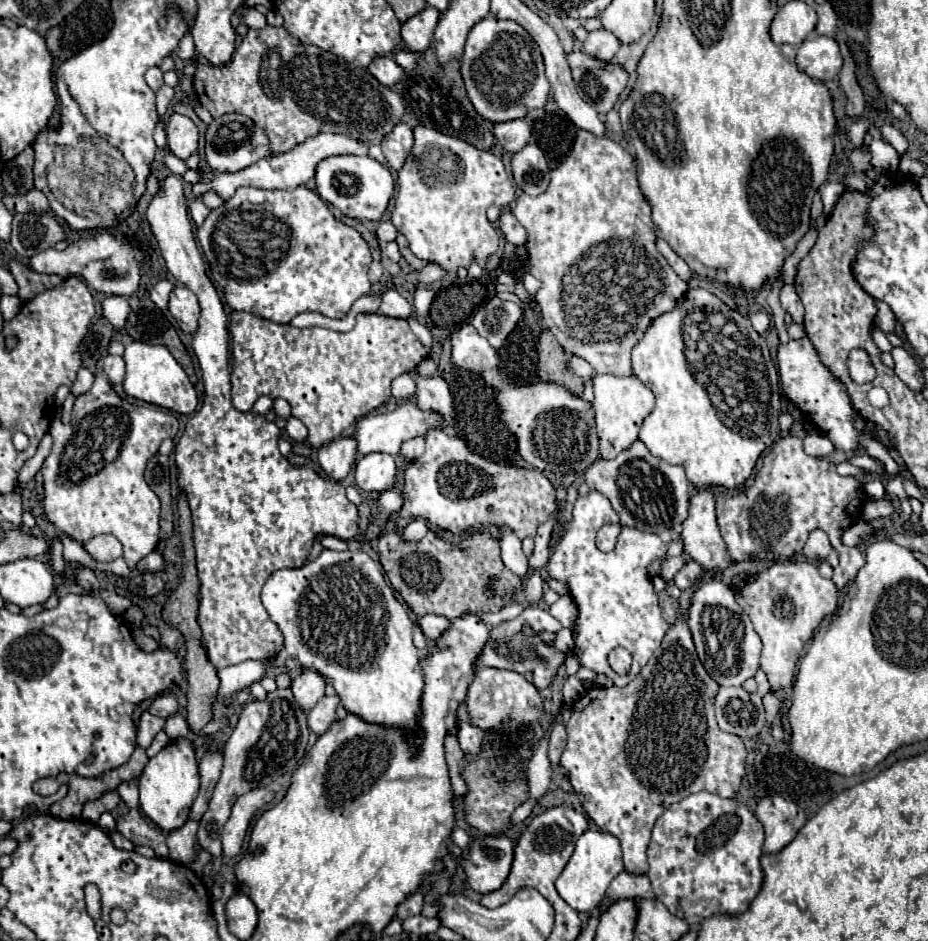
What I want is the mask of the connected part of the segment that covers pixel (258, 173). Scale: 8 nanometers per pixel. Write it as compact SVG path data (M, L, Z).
M321 132L321 134L315 134L315 136L307 138L305 142L297 144L289 152L275 154L275 156L269 156L269 158L261 158L255 164L251 164L251 166L247 166L247 168L243 168L239 172L215 172L211 180L193 184L193 194L199 198L205 192L215 192L223 200L229 200L239 186L253 186L253 188L263 188L263 190L293 190L297 186L303 186L309 178L315 176L315 168L317 168L317 164L323 158L337 156L337 154L357 154L357 156L363 156L363 154L369 152L369 146L371 146L369 142L357 140L351 134Z

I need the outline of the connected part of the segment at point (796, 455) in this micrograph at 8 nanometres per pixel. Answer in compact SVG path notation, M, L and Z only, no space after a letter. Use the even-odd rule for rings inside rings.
M785 436L773 442L769 448L769 454L763 460L763 468L757 472L753 484L745 488L743 492L727 492L717 498L717 522L721 528L721 536L727 544L727 552L733 562L745 562L745 560L755 560L755 558L775 558L775 560L791 560L801 556L801 548L807 542L807 536L811 530L825 530L831 546L839 552L839 568L833 574L833 582L839 592L847 588L849 582L857 576L859 568L865 564L865 554L855 546L847 548L841 538L843 532L855 522L855 506L857 500L859 504L863 502L863 484L853 478L853 476L839 476L835 472L835 464L825 460L825 458L815 458L803 452L803 442L801 438L795 436Z

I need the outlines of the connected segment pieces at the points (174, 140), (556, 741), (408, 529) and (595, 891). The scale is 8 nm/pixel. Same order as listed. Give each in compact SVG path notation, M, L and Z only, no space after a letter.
M173 112L169 122L167 122L167 140L169 140L169 148L171 152L181 158L187 160L193 152L197 152L197 142L199 142L199 130L193 124L191 118Z
M561 718L555 722L555 728L553 728L553 732L551 732L551 738L549 738L549 760L555 764L555 766L559 766L559 770L561 770L561 774L563 774L563 778L567 778L567 772L565 772L565 768L561 766L561 762L559 762L559 758L561 758L561 752L563 752L563 748L565 748L565 736L567 736L567 730L565 730L565 726L561 724Z
M421 518L411 520L411 522L401 530L401 538L407 540L407 542L419 542L425 534L427 534L427 524L425 524L425 520L421 520Z
M585 830L583 836L575 844L575 852L571 860L567 862L565 870L557 878L555 886L559 896L577 912L591 912L593 908L599 906L603 900L611 880L623 872L623 860L621 860L621 844L619 838L613 834L601 832L601 830Z

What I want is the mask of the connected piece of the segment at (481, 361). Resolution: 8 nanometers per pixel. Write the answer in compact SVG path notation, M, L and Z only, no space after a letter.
M471 324L459 328L453 336L453 364L469 370L469 372L483 372L495 368L495 350L493 346L477 334Z

